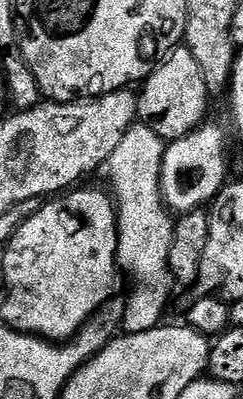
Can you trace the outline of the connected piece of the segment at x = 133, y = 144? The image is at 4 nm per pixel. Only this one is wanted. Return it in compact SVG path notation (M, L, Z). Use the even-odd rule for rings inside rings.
M135 122L120 138L120 146L112 150L112 154L104 165L106 180L111 184L112 199L118 213L118 267L134 283L130 297L124 300L122 310L121 331L126 334L140 334L149 328L159 327L163 323L162 315L166 312L166 303L176 289L174 275L170 273L170 247L174 237L175 217L162 198L162 163L165 160L167 141L156 134L145 122Z

